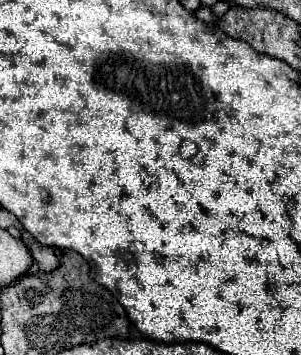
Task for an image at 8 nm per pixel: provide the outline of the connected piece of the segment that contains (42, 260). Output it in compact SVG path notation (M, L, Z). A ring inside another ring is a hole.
M23 230L23 242L29 246L29 250L31 250L35 262L39 264L39 268L41 268L43 272L55 270L55 268L59 266L59 262L61 262L61 250L39 244L39 242L37 242L29 232L25 232L25 230Z

